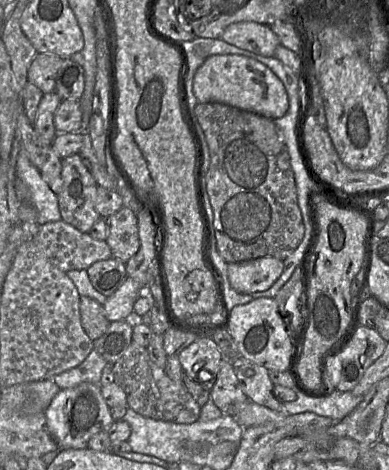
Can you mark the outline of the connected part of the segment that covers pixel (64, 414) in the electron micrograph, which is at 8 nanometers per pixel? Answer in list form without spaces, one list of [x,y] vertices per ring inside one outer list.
[[[89,382],[61,389],[45,410],[45,417],[48,431],[60,450],[87,448],[91,437],[107,432],[114,423],[110,408],[102,397],[101,386]]]

